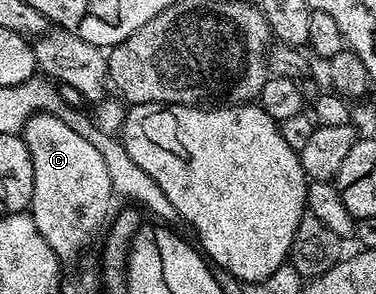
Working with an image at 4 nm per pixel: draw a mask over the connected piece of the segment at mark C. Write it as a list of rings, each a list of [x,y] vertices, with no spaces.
[[[40,112],[29,117],[23,127],[22,135],[34,165],[34,194],[30,215],[50,250],[54,250],[54,254],[61,262],[67,262],[83,250],[84,243],[92,236],[92,231],[99,226],[100,216],[109,215],[108,204],[104,201],[104,192],[111,193],[112,186],[106,164],[100,159],[93,141],[80,136],[63,120],[54,119],[51,113]]]

